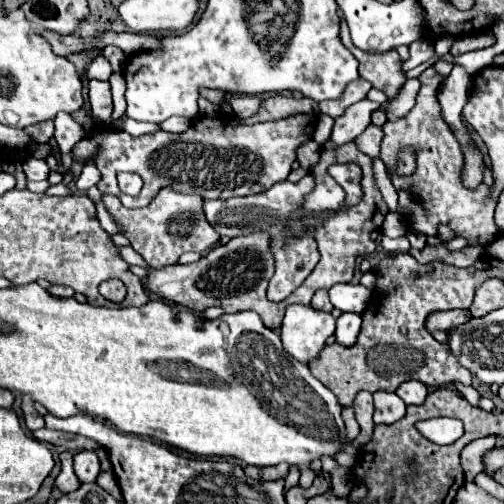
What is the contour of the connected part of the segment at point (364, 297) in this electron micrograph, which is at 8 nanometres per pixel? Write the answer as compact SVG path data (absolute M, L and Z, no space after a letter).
M342 283L336 287L328 289L330 293L330 301L336 309L340 311L356 311L362 313L370 301L370 291L362 285L350 285L350 283Z

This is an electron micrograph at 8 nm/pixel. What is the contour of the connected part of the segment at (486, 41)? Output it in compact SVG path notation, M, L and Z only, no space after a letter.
M462 35L456 39L456 43L452 45L452 53L454 55L460 55L460 53L468 53L468 51L474 51L474 49L484 49L484 47L490 47L494 45L494 39L490 39L488 35Z

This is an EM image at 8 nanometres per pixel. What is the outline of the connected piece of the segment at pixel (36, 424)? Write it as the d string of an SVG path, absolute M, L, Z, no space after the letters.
M24 403L22 411L24 411L24 423L30 431L36 431L36 429L44 427L44 419L42 419L42 415L38 415L38 411L34 409L32 403Z

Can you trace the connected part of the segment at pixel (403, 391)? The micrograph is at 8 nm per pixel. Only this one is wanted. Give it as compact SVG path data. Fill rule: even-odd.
M406 381L402 383L398 389L396 389L396 395L400 399L404 399L406 405L422 405L426 395L428 395L428 389L424 387L424 383L418 383L418 381Z

